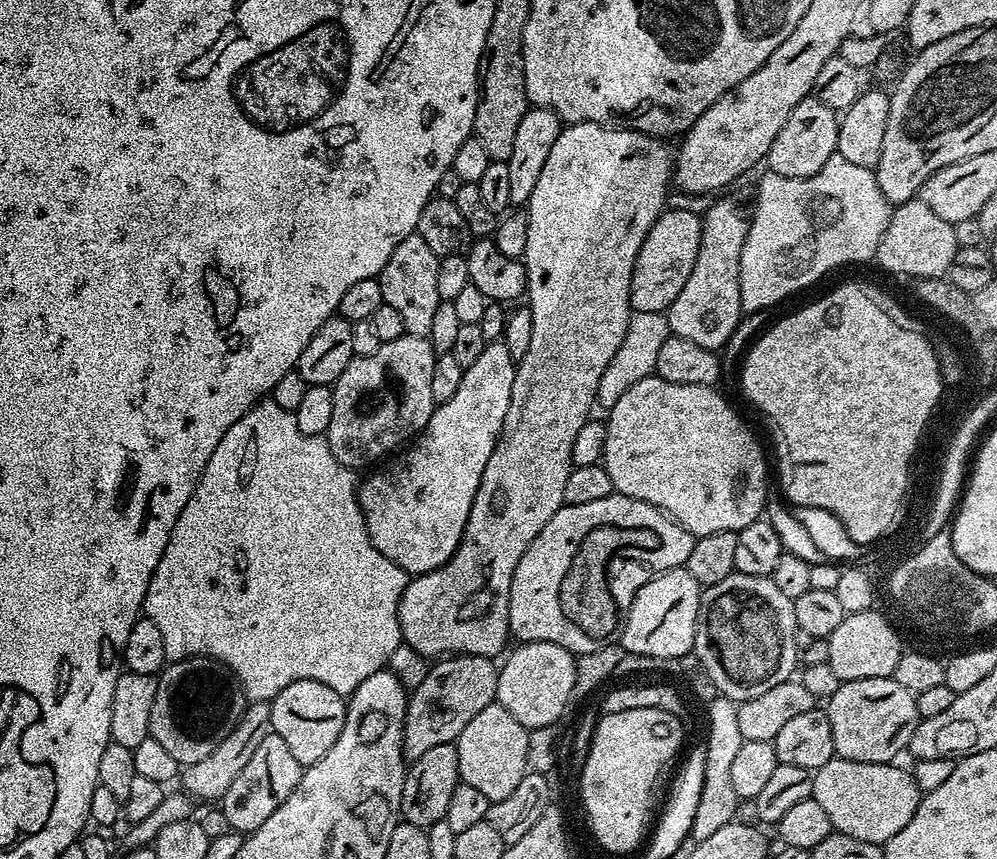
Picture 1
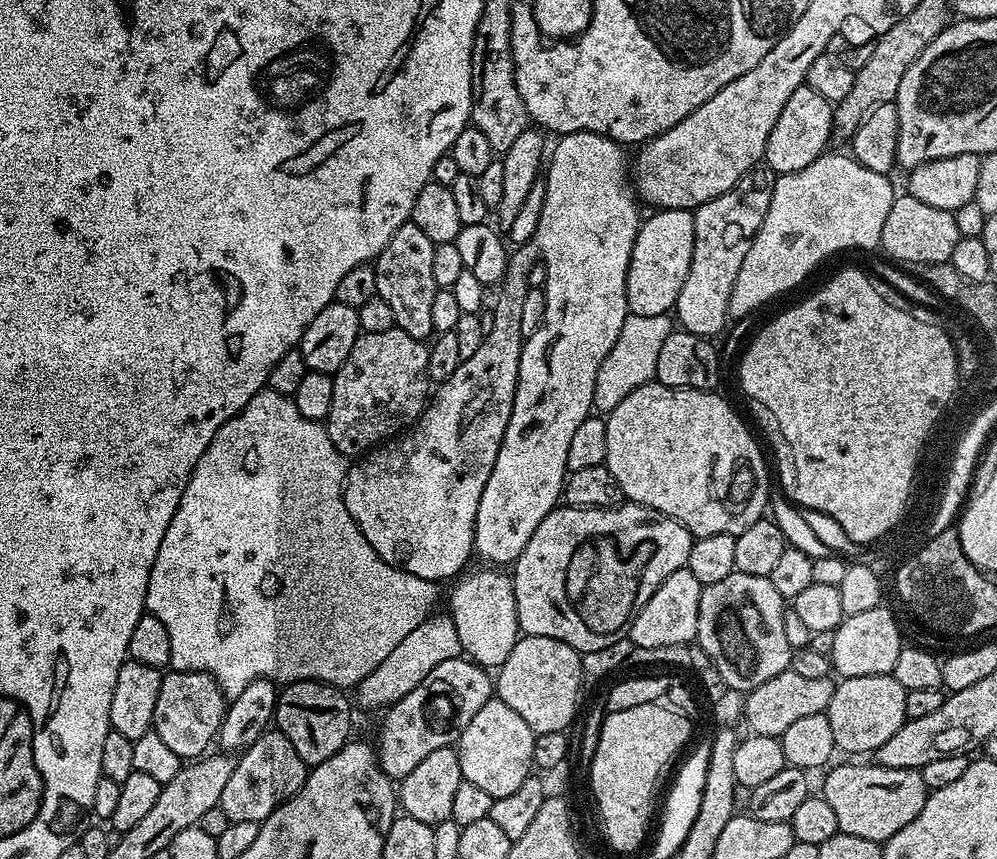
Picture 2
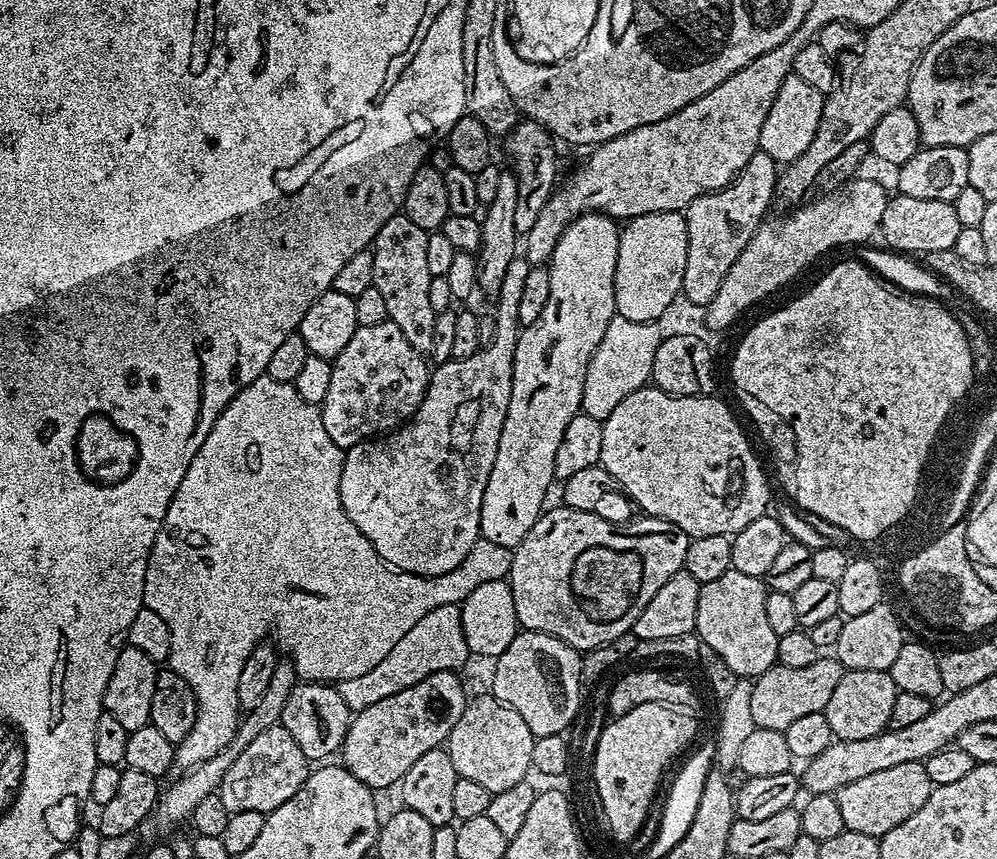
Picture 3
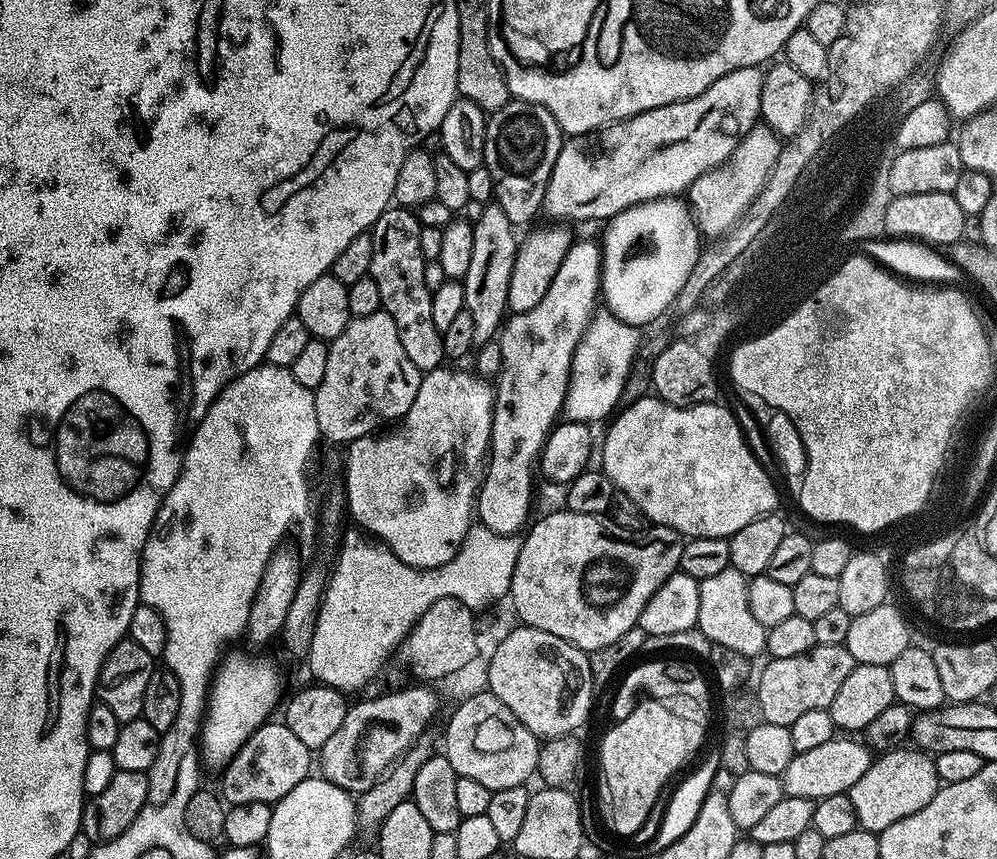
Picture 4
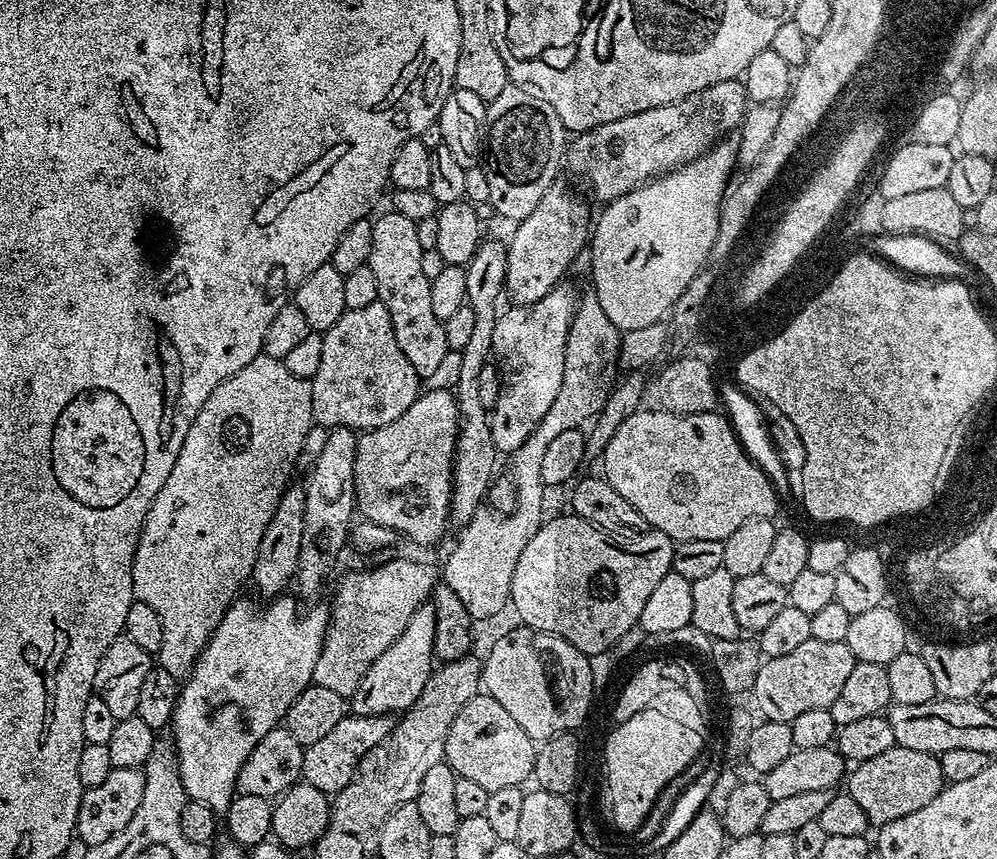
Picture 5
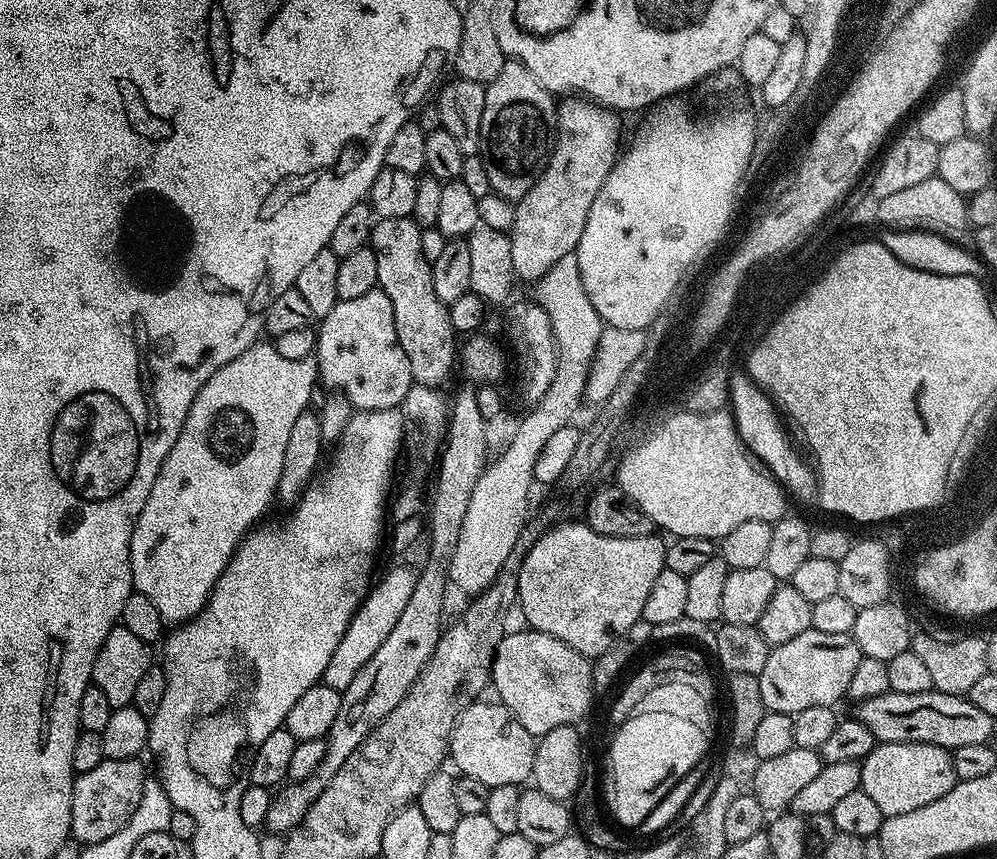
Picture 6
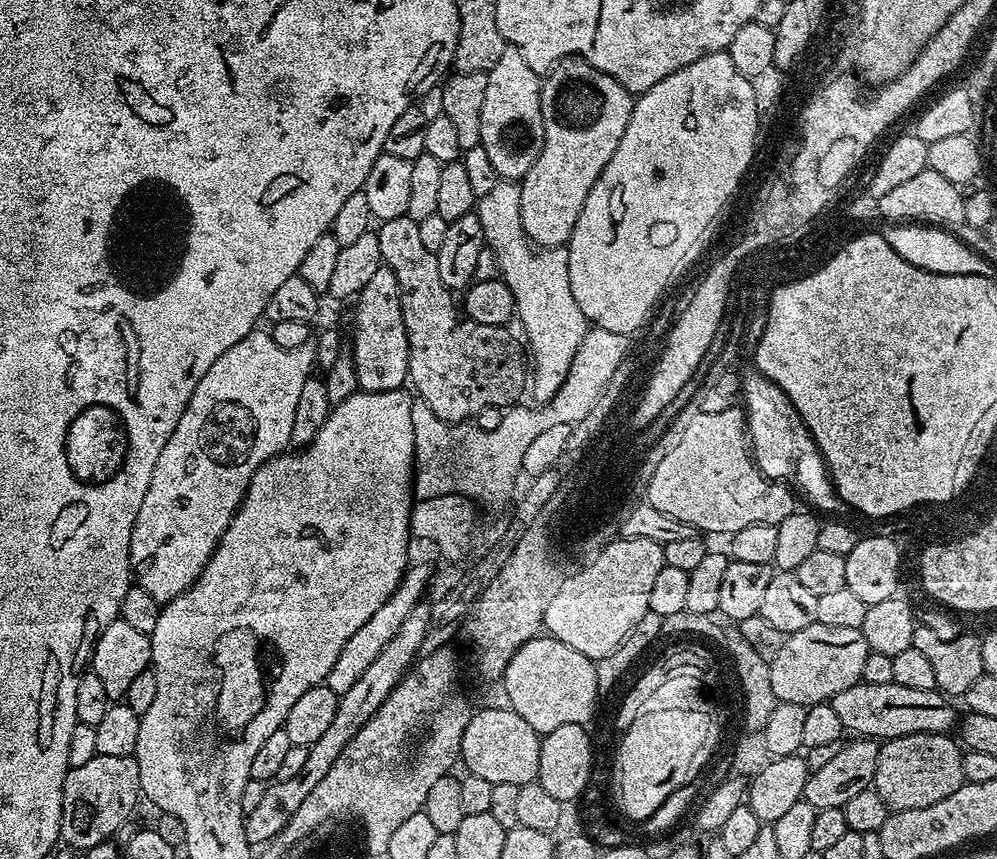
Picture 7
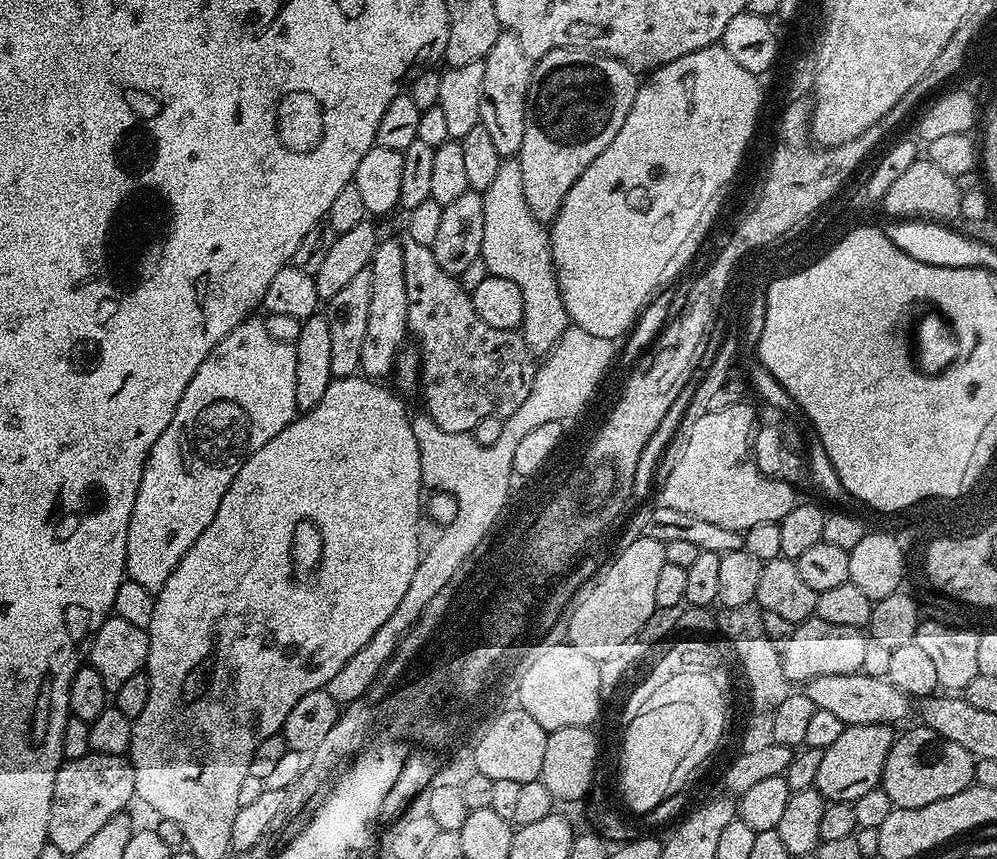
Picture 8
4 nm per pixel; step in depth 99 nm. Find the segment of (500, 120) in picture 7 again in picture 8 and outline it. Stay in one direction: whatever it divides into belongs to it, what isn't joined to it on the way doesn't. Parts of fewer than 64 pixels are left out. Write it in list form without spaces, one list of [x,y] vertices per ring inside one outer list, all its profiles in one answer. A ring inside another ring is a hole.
[[[501,31],[498,42],[490,46],[484,57],[484,77],[482,78],[482,102],[480,103],[480,123],[489,131],[490,138],[501,158],[512,158],[522,146],[522,134],[526,134],[526,102],[530,90],[533,61],[522,50],[522,42],[513,32]]]

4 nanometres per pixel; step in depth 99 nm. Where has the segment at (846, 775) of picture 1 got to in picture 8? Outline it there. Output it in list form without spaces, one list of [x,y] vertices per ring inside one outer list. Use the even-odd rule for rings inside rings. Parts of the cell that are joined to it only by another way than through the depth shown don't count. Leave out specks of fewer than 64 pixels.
[[[917,726],[904,732],[892,741],[892,749],[884,763],[882,786],[890,794],[890,802],[897,808],[930,806],[950,794],[958,794],[973,783],[974,757],[958,742],[942,738],[934,730]]]

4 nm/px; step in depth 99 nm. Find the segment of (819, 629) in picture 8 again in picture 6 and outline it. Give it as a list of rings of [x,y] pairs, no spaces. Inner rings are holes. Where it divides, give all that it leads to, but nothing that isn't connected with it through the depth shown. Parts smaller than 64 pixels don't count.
[[[813,628],[798,634],[798,638],[790,638],[790,642],[775,645],[758,675],[765,709],[795,714],[809,706],[835,705],[836,700],[843,701],[860,657],[860,647],[851,635],[822,634],[822,630]]]

